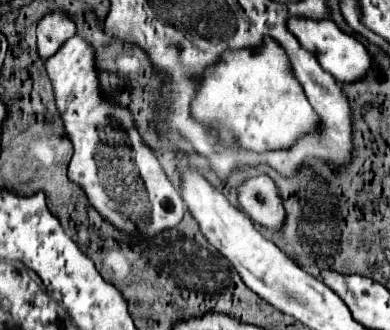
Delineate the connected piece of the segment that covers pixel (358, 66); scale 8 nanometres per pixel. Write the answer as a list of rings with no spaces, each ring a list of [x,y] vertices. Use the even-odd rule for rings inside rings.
[[[288,18],[288,30],[300,40],[300,46],[308,52],[312,52],[320,66],[330,72],[338,82],[358,80],[362,78],[370,68],[370,56],[366,48],[354,38],[344,34],[332,20],[312,20],[312,18]]]

